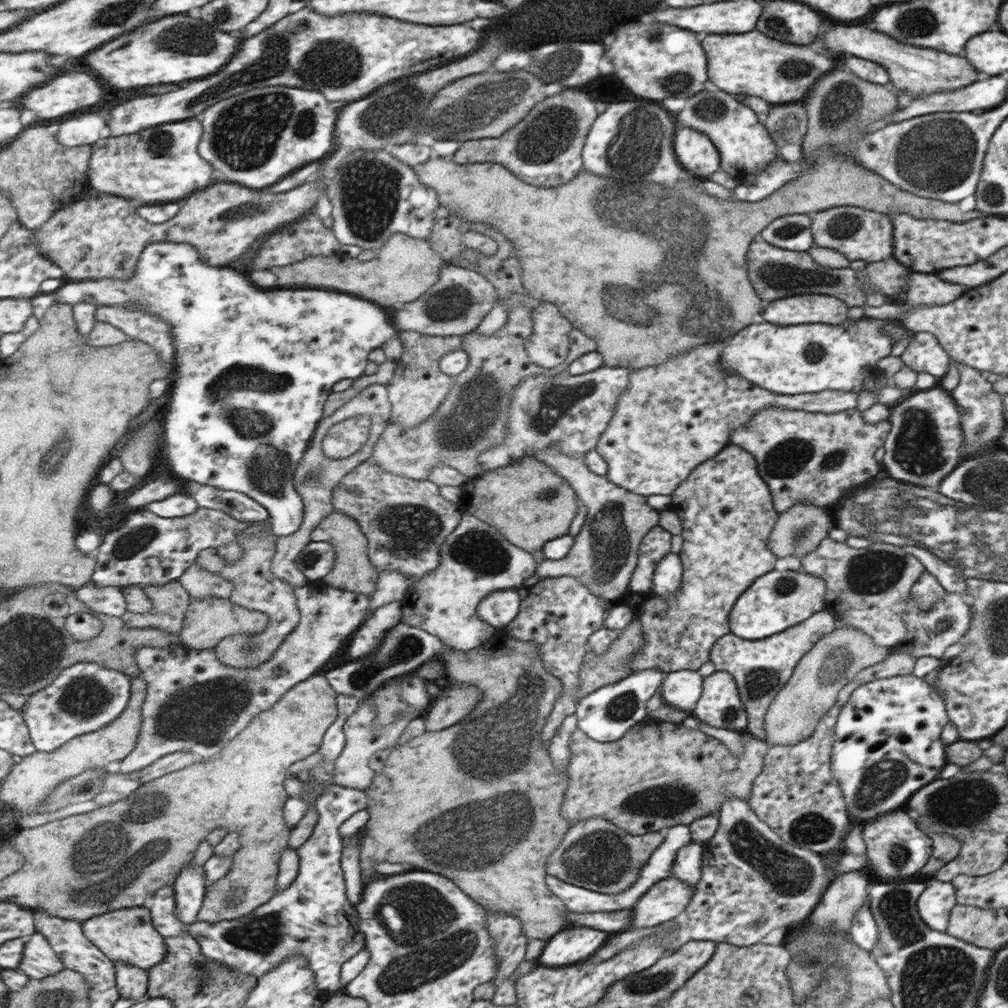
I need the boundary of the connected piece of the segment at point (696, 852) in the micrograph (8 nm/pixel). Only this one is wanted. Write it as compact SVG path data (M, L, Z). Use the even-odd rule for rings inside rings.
M693 841L688 846L682 847L677 852L672 867L672 875L687 881L687 884L691 884L691 886L696 886L701 879L700 868L702 868L702 857L705 847L706 844Z

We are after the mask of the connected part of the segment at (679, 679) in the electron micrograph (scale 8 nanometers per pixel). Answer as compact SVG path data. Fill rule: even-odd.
M694 670L666 673L659 686L663 703L692 715L692 710L701 697L703 679L704 677Z

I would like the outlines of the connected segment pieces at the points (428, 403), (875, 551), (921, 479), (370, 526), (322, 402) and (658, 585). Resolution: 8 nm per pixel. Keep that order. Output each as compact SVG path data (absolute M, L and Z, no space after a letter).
M398 331L398 336L404 350L401 357L396 360L395 374L387 384L390 388L389 398L392 401L393 415L396 415L396 420L392 420L392 424L414 428L437 411L453 387L454 377L444 374L439 369L439 360L441 356L462 348L463 337L428 336L416 331Z
M824 538L816 550L800 558L800 570L812 576L823 577L827 581L828 608L826 611L835 615L838 627L853 626L885 647L901 647L909 640L906 615L908 600L912 600L915 583L926 572L926 567L916 556L912 556L903 547L875 541L866 548L852 548L847 543Z
M935 387L919 391L892 408L891 432L883 444L884 466L890 478L915 486L938 488L942 480L962 461L961 409L950 391Z
M370 459L360 464L355 472L348 473L348 477L336 488L335 507L337 512L346 512L362 526L363 533L367 536L367 555L375 569L378 572L393 570L404 573L409 580L408 589L440 567L440 550L464 515L458 504L440 496L439 486L430 480L416 480L388 473L388 470Z
M176 242L150 244L140 260L136 274L132 278L112 277L75 281L66 283L54 294L61 303L71 304L72 306L88 301L99 305L120 305L121 307L128 307L132 311L148 311L153 315L160 315L173 324L175 345L177 346L175 360L177 379L171 385L172 397L165 420L164 442L166 445L163 446L168 454L173 476L214 486L224 491L244 493L248 497L254 498L271 511L272 523L275 526L274 533L280 538L295 535L303 528L307 504L304 503L304 497L296 489L295 478L300 470L300 462L303 462L306 458L311 441L314 440L320 423L326 417L325 410L331 395L334 393L336 384L340 380L346 380L346 378L358 379L359 376L362 376L362 372L366 368L366 362L368 362L368 354L371 354L375 348L382 348L383 344L391 336L394 336L394 326L388 322L388 316L384 314L384 310L378 308L376 304L368 302L368 300L360 300L360 298L340 294L340 292L326 292L326 290L274 290L274 292L266 292L266 290L256 288L246 278L246 274L242 274L240 270L210 266L206 260L203 260L199 250L194 245L178 244Z
M672 553L660 560L654 576L654 594L660 598L676 596L680 590L683 566L679 553Z

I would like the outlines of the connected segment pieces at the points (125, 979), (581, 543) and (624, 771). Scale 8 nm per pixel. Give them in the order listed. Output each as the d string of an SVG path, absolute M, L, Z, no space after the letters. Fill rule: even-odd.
M116 963L119 970L119 988L124 999L143 1001L148 999L150 988L150 974L148 971L130 965L130 963Z
M555 444L535 458L572 484L572 488L579 494L581 503L587 509L586 522L581 532L575 536L575 543L569 553L556 561L545 558L539 562L536 573L541 578L573 576L592 595L599 596L609 604L610 600L632 592L632 576L639 566L642 540L648 532L660 528L662 511L649 504L648 496L639 496L630 489L621 488L605 477L592 473L582 458L576 459L568 456L566 452L560 452Z
M646 721L631 728L623 739L608 743L600 743L584 731L576 730L571 740L571 762L566 770L571 776L571 784L563 812L567 812L568 820L574 823L598 816L610 820L627 833L641 835L665 831L676 825L689 826L703 816L717 814L723 803L731 798L748 802L755 779L762 774L766 756L772 747L746 731L741 732L740 738L744 750L737 756L720 740L698 729L688 728L682 722Z

